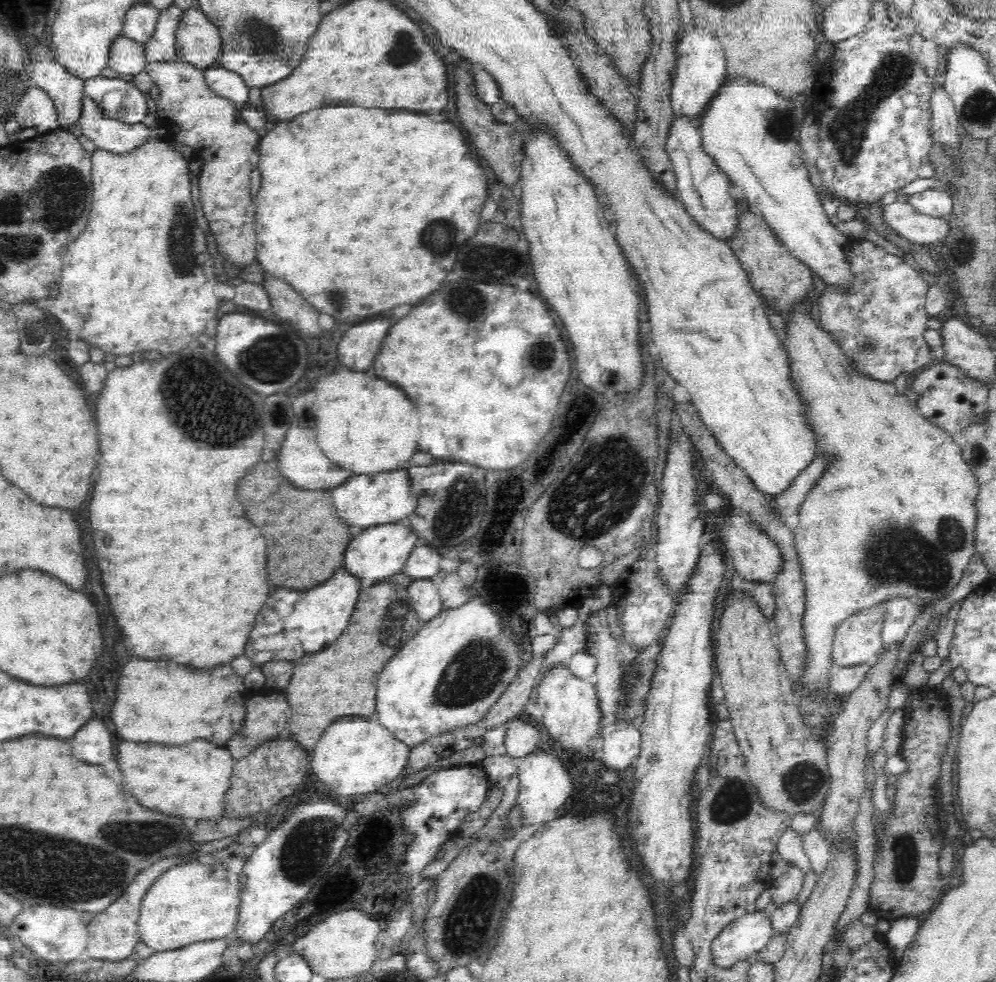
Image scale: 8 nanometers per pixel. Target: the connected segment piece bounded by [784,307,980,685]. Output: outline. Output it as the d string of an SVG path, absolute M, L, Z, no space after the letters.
M811 307L799 311L791 316L788 321L788 338L784 341L787 344L794 377L800 385L802 395L809 404L809 416L817 428L819 449L838 451L836 462L830 462L830 470L822 476L822 480L816 484L816 488L808 494L806 502L799 509L799 524L793 531L798 556L803 566L804 584L806 588L806 614L805 631L806 643L810 645L810 669L806 676L814 685L826 684L833 671L830 664L830 649L832 635L835 628L849 616L852 616L860 609L866 609L872 605L884 602L888 597L907 596L920 598L927 602L942 600L948 596L948 592L954 590L960 584L962 576L969 568L970 562L976 556L976 524L978 522L977 502L980 496L980 481L977 472L962 455L963 448L953 439L953 434L942 427L935 425L917 412L904 394L900 395L894 385L876 382L872 379L860 378L858 374L848 370L846 357L840 352L838 346L830 343L830 337L826 336L820 326L817 326L810 317Z

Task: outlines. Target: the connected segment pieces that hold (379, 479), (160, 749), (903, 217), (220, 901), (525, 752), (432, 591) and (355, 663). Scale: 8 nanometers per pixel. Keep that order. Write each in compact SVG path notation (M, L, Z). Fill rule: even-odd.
M406 470L396 472L384 472L378 475L352 475L350 480L346 480L340 488L332 492L334 506L338 516L346 520L348 526L358 526L358 528L372 528L372 526L382 526L382 524L396 524L406 520L408 515L412 515L417 508L417 494L412 490Z
M196 738L188 744L168 746L168 744L134 744L122 740L116 752L118 770L124 784L130 788L134 800L154 812L178 814L184 818L194 816L216 816L222 818L222 799L232 775L234 763L228 750L216 748L212 742Z
M890 203L884 208L884 219L903 239L919 245L930 245L950 234L948 218L930 216L916 210L913 204Z
M192 862L188 866L174 866L154 882L142 902L137 922L140 939L157 953L226 938L238 920L238 880L238 874L224 870L220 864Z
M522 717L510 720L506 732L504 745L510 759L522 762L530 756L550 750L548 744L531 722L526 722Z
M413 580L407 587L407 598L410 599L411 607L418 615L418 620L427 624L434 620L443 609L442 599L438 585L429 580Z
M390 582L361 589L350 624L344 630L344 634L332 644L332 648L326 648L312 656L304 656L294 666L294 676L290 680L290 686L286 688L285 699L291 708L291 717L287 722L289 734L292 734L290 740L299 748L308 753L314 749L318 736L324 732L324 728L334 724L336 718L375 717L372 714L374 714L376 680L384 664L394 656L390 648L376 648L376 646L380 646L380 626L386 616L386 606L392 602L394 596L396 596L396 585Z

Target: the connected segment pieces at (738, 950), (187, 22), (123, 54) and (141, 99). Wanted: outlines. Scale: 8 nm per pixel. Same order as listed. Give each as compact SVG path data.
M756 909L734 919L714 940L713 951L717 963L731 965L734 961L760 952L768 944L773 931L772 919L766 909Z
M201 8L183 11L175 34L176 60L203 72L217 65L222 35L217 24Z
M123 34L114 40L110 48L108 67L120 76L138 76L146 70L148 64L143 45L128 40Z
M98 76L86 80L84 94L99 108L102 116L124 124L140 124L149 115L144 92L120 77Z

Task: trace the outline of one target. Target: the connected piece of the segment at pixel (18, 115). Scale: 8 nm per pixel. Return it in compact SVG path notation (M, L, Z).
M34 85L16 106L14 119L21 129L34 128L38 134L47 133L58 127L53 102L43 90Z

